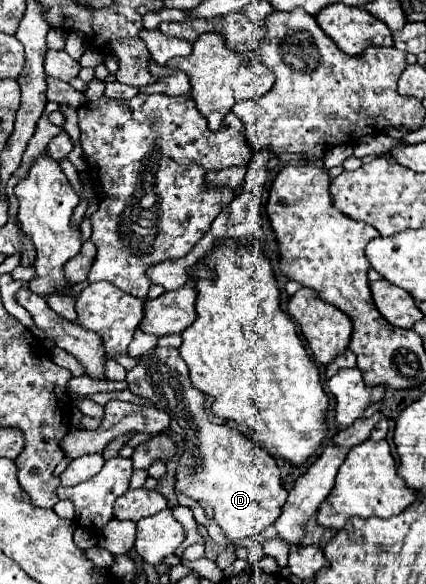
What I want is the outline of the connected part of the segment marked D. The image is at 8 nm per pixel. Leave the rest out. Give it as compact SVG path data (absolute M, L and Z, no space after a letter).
M157 347L149 351L137 367L127 371L127 381L135 395L147 397L163 411L167 409L169 415L185 429L185 447L175 471L175 491L193 501L209 503L215 511L215 523L229 541L255 537L281 515L287 491L281 483L275 459L237 429L209 421L203 411L205 395L189 383L187 363L181 359L177 349Z

